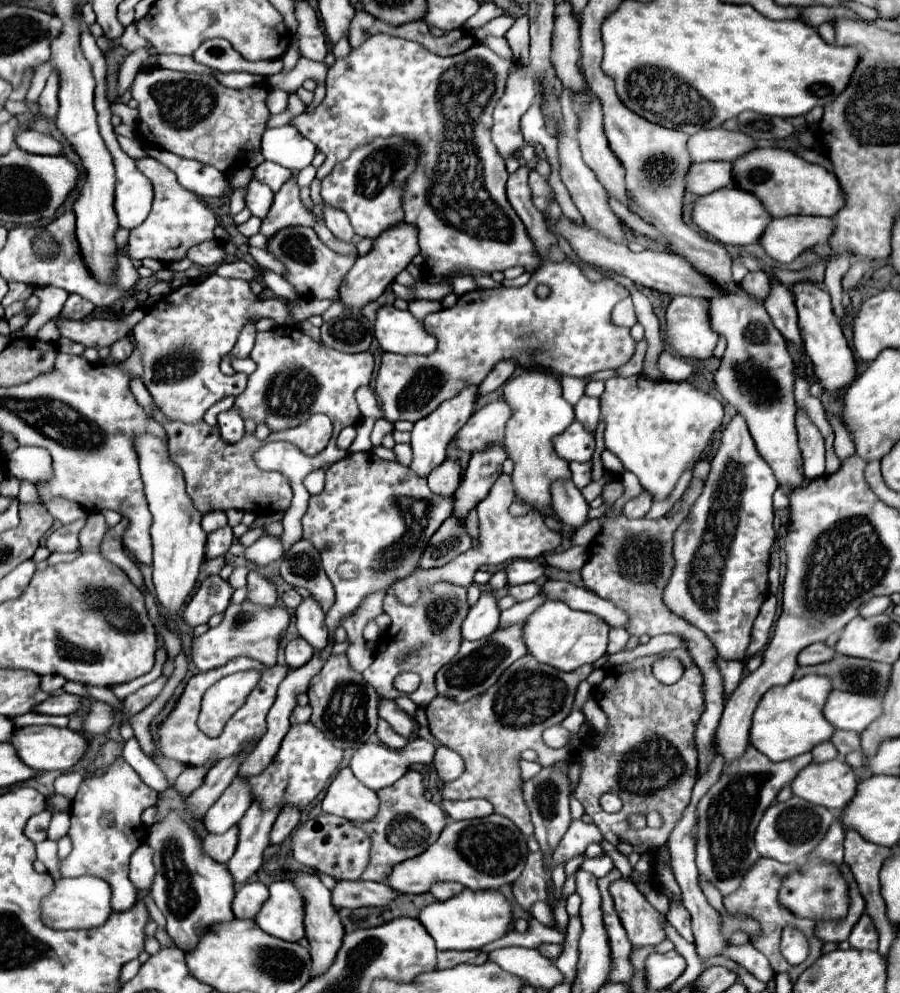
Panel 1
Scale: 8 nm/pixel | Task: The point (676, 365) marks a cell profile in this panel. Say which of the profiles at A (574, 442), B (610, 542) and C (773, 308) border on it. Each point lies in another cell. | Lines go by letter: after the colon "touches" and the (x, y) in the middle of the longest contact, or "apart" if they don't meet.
A: apart
B: apart
C: apart

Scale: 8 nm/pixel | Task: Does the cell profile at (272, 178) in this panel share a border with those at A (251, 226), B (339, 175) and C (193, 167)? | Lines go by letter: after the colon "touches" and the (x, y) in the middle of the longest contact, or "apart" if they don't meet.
A: apart
B: apart
C: apart

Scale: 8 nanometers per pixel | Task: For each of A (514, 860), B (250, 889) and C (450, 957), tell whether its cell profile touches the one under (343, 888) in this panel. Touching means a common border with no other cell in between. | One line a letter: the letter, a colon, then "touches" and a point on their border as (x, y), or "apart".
A: touches (393, 888)
B: apart
C: apart

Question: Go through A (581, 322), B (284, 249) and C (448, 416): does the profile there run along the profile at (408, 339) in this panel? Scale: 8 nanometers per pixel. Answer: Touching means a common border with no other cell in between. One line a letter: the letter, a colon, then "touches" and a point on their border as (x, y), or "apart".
A: touches (417, 353)
B: apart
C: apart

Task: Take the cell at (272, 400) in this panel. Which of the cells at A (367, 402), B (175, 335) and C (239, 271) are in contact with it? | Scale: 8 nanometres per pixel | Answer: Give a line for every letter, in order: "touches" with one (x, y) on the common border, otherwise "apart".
A: touches (356, 400)
B: touches (244, 389)
C: apart

